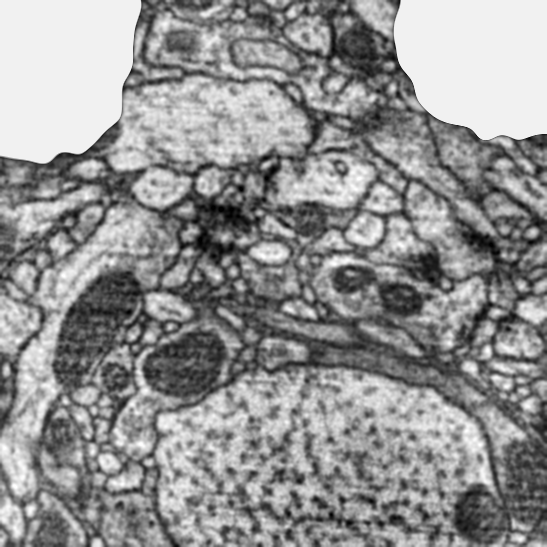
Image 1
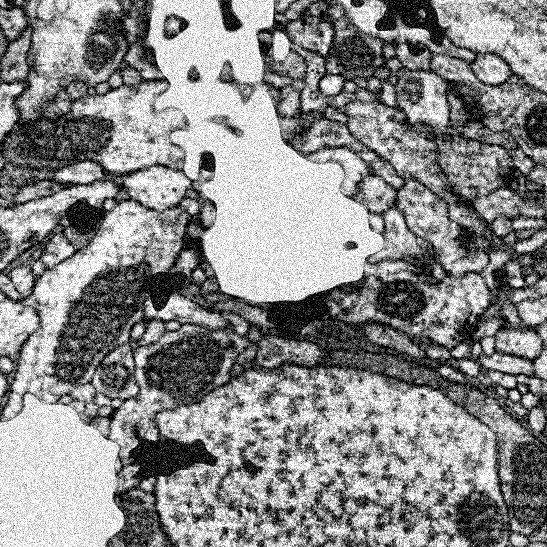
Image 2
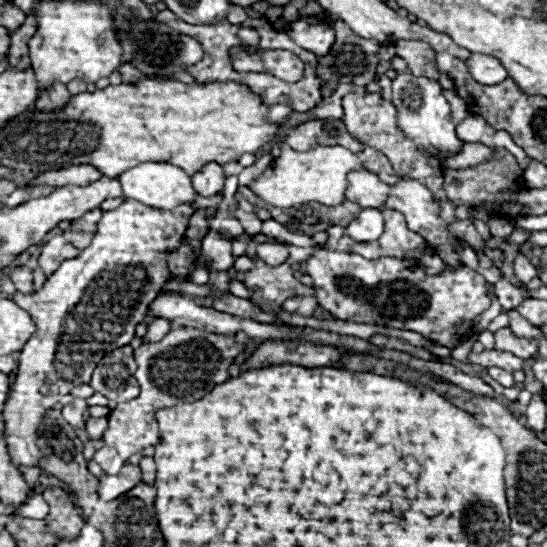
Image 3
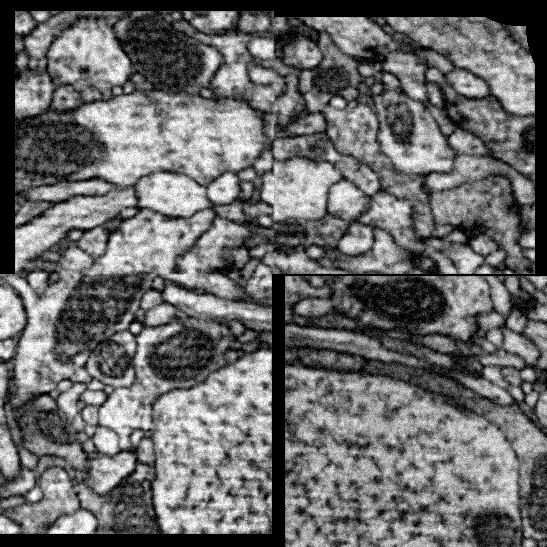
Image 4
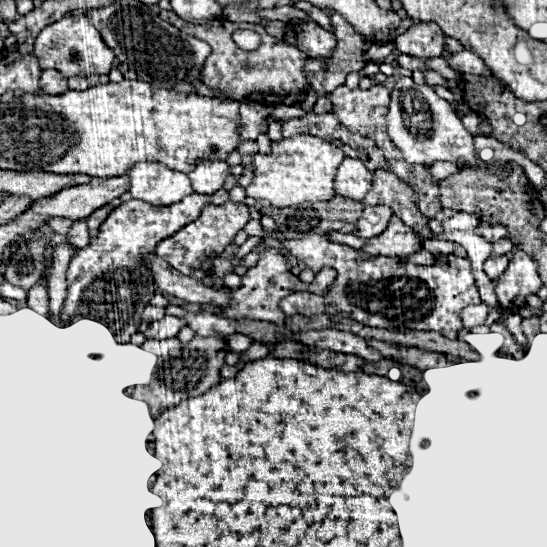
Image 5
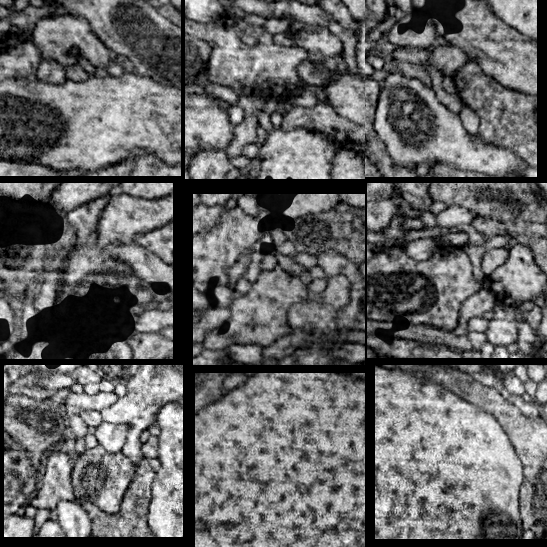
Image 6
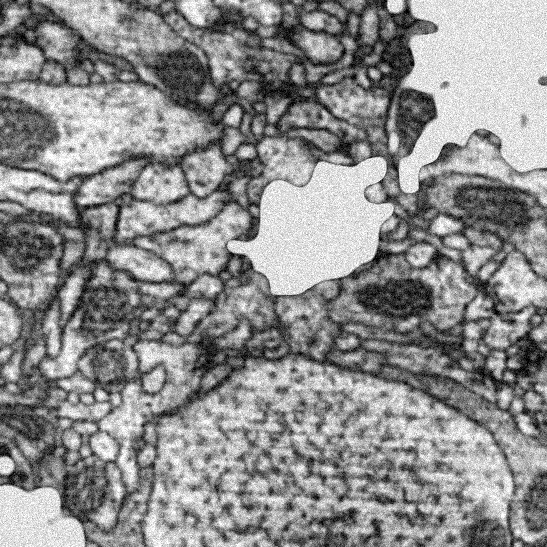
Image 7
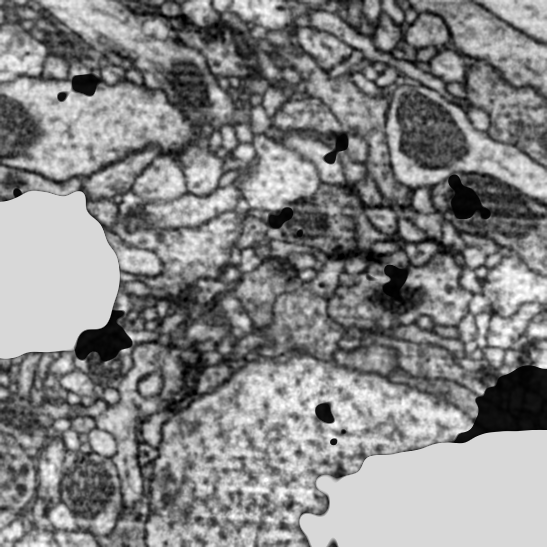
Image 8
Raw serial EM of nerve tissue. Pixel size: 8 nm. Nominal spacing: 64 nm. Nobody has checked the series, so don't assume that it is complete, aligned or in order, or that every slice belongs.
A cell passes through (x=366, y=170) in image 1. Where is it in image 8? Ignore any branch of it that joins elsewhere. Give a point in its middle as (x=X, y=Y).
(x=282, y=178)

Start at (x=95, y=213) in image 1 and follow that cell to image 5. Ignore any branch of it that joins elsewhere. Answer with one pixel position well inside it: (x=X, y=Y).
(x=78, y=236)

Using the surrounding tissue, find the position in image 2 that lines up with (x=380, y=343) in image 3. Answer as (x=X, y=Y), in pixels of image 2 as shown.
(x=380, y=343)

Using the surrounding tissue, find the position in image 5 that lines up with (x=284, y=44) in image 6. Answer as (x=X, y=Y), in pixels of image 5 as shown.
(x=282, y=48)

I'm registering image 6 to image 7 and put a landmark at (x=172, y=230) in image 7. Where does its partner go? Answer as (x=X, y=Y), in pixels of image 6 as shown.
(x=162, y=224)

